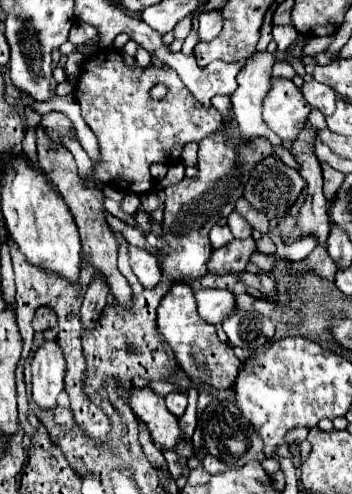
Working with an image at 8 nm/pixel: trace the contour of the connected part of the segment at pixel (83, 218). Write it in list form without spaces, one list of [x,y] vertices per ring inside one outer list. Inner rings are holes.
[[[42,127],[36,129],[36,137],[38,137],[38,165],[46,173],[46,177],[56,185],[56,189],[60,191],[60,195],[64,197],[66,205],[70,207],[70,211],[76,219],[76,225],[80,231],[80,241],[82,241],[82,261],[92,263],[98,273],[104,273],[110,283],[110,291],[116,297],[116,303],[130,309],[132,307],[132,289],[130,289],[126,277],[116,267],[116,239],[112,237],[110,227],[106,225],[106,219],[104,219],[104,213],[106,213],[104,193],[96,187],[84,187],[80,183],[80,177],[76,171],[76,161],[74,161],[72,153],[66,151],[64,147],[52,147],[52,143],[48,141],[48,135],[42,131]]]

